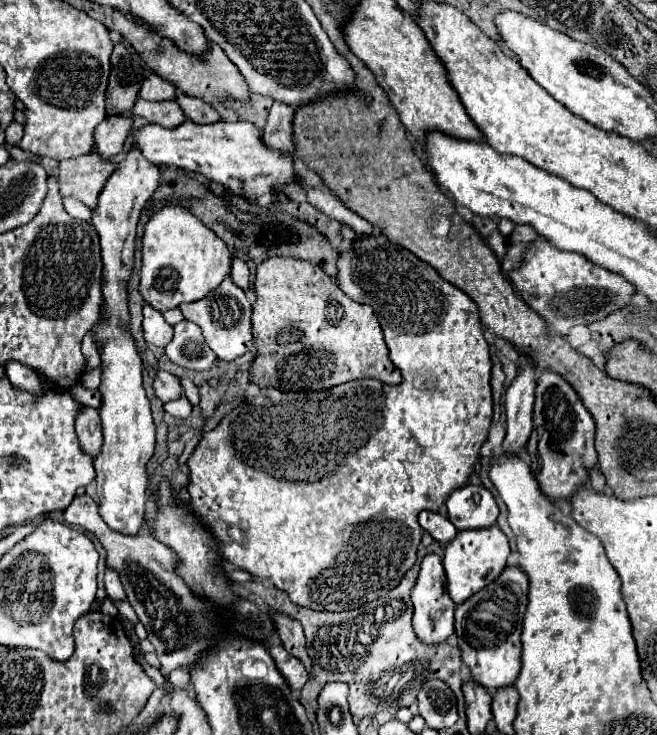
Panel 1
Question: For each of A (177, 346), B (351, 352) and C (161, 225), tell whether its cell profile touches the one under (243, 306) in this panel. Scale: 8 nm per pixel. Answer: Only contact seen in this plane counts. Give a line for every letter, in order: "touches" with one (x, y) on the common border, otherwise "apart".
A: touches (203, 336)
B: touches (251, 326)
C: touches (205, 296)

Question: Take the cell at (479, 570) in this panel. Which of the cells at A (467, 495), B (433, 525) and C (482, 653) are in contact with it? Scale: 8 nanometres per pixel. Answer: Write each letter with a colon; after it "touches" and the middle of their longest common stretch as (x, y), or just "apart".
A: touches (477, 529)
B: touches (452, 539)
C: touches (483, 587)

